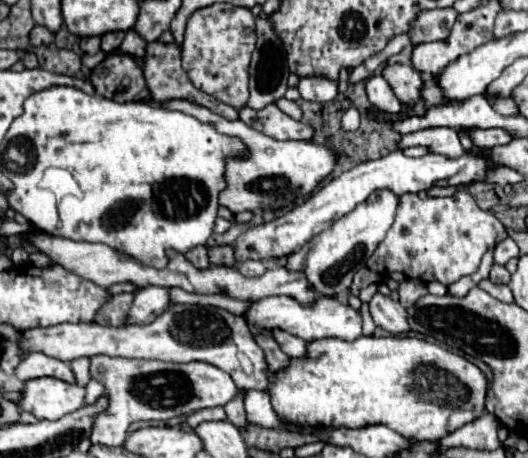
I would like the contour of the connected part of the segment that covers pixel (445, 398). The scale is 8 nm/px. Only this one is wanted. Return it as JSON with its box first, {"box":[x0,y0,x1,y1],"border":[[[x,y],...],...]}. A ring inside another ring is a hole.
{"box":[269,336,489,440],"border":[[[361,336],[353,342],[345,342],[345,340],[337,340],[337,338],[323,338],[323,340],[315,340],[307,344],[307,356],[305,358],[295,358],[291,360],[289,368],[279,372],[279,374],[271,374],[269,376],[269,394],[271,394],[271,402],[275,412],[285,418],[287,422],[297,424],[299,428],[309,430],[311,426],[323,424],[323,426],[331,426],[331,428],[361,428],[367,424],[383,424],[389,426],[391,430],[399,432],[405,438],[417,438],[417,440],[441,440],[447,434],[455,432],[457,428],[473,422],[475,418],[479,418],[485,412],[485,398],[487,398],[487,390],[489,390],[489,382],[487,376],[469,360],[465,360],[463,356],[441,348],[439,344],[431,344],[427,340],[415,338],[415,336],[387,336],[387,338],[375,338],[375,336]]]}

